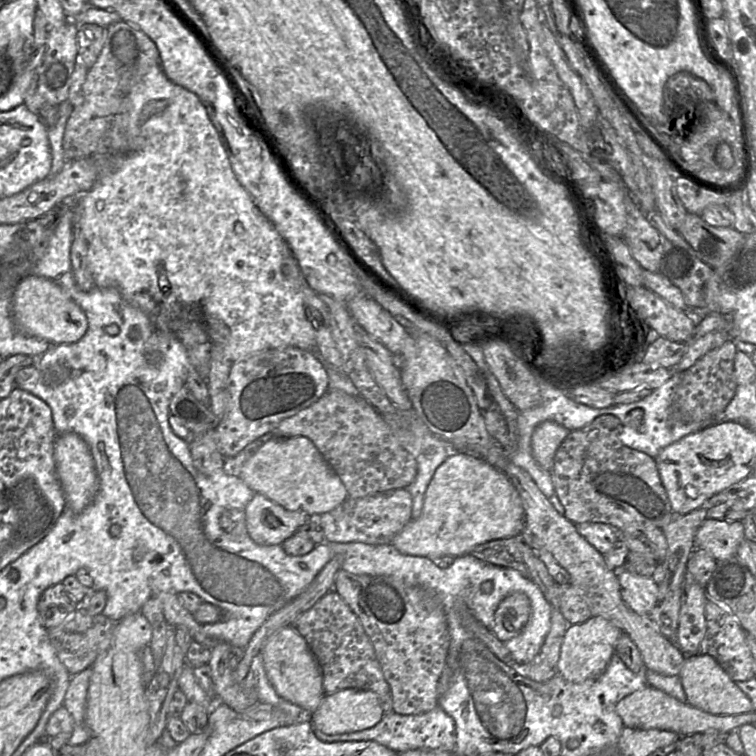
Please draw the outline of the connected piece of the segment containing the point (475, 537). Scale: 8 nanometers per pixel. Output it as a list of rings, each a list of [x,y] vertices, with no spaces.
[[[453,452],[436,469],[425,491],[420,516],[411,519],[393,538],[391,544],[403,554],[426,556],[432,560],[445,555],[458,557],[469,554],[479,544],[517,536],[522,533],[524,527],[525,508],[511,480],[482,459],[462,452]]]

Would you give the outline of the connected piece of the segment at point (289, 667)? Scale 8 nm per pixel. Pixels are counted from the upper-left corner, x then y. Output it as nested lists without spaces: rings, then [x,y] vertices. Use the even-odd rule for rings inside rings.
[[[292,625],[285,626],[269,637],[260,653],[276,692],[308,713],[314,712],[325,695],[323,673],[305,638]]]

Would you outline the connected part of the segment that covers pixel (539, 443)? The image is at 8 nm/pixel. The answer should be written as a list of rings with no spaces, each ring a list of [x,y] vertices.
[[[551,420],[541,422],[534,429],[531,438],[532,455],[543,469],[552,470],[555,454],[569,433],[563,425]]]

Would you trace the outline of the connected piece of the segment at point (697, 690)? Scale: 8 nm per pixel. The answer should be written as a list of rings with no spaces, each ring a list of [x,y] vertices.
[[[710,655],[687,656],[679,674],[687,702],[712,715],[736,715],[755,711],[751,700]]]

